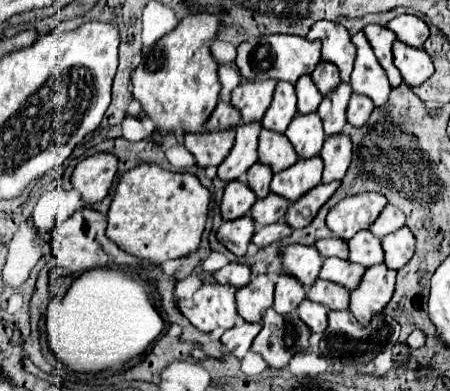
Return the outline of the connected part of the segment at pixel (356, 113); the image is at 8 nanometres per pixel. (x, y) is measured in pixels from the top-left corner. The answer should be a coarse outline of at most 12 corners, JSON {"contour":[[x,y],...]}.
{"contour":[[352,93],[346,121],[362,127],[374,107],[368,97]]}

